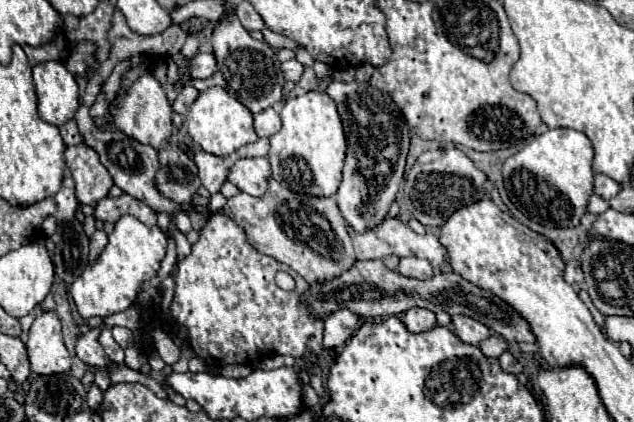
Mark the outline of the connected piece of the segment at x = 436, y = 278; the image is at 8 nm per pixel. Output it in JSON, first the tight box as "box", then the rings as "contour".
{"box":[299,259,535,343],"contour":[[[379,259],[355,261],[355,265],[349,271],[343,271],[339,279],[331,279],[327,283],[311,283],[309,289],[299,297],[299,301],[315,319],[323,319],[329,313],[335,313],[339,309],[349,309],[367,319],[401,315],[411,307],[423,307],[433,313],[447,311],[449,315],[473,317],[481,321],[483,325],[487,325],[497,335],[505,337],[507,341],[535,343],[535,335],[529,323],[509,303],[499,299],[495,293],[469,283],[467,279],[463,279],[461,275],[453,271],[437,271],[431,279],[419,281],[419,279],[409,279],[409,277],[399,275],[397,271],[387,269],[383,261]]]}

